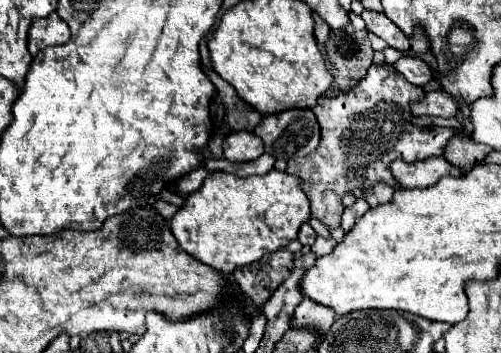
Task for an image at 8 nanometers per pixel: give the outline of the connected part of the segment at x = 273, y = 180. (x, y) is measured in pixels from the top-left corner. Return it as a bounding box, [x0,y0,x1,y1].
[170,169,310,273]

